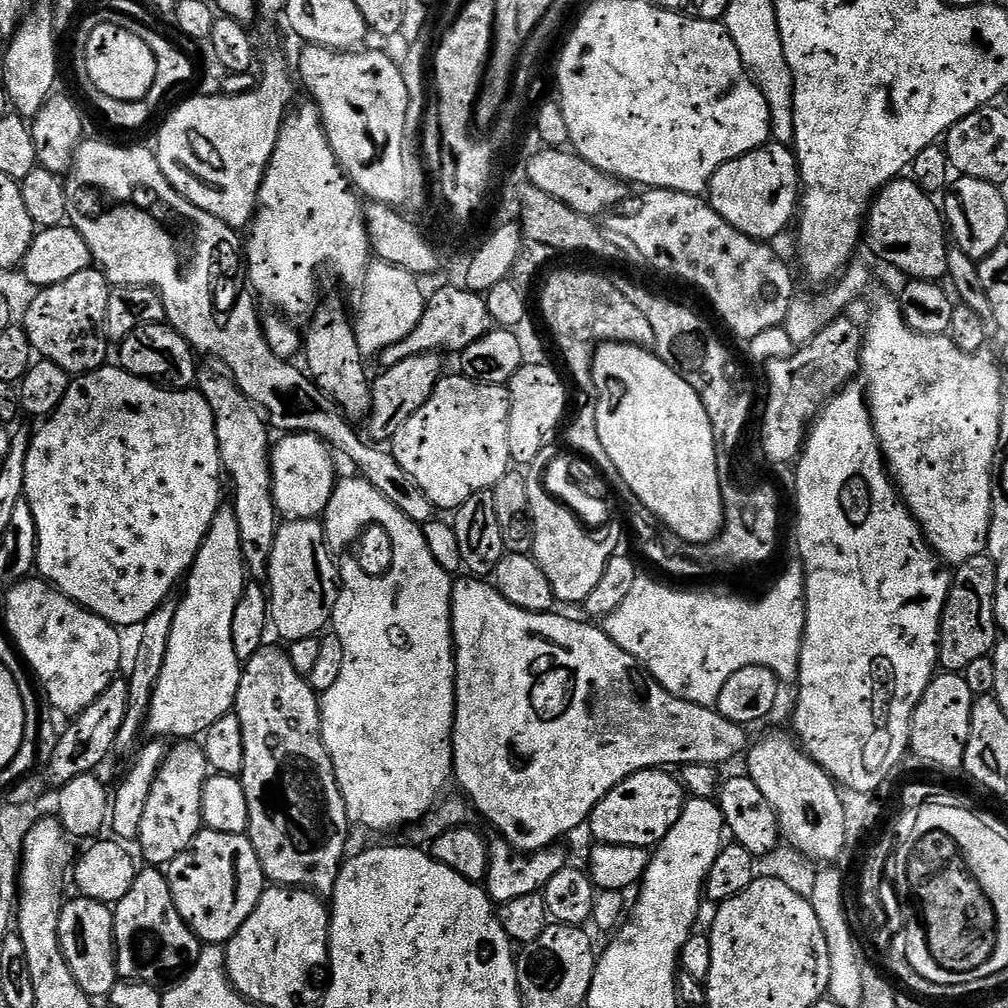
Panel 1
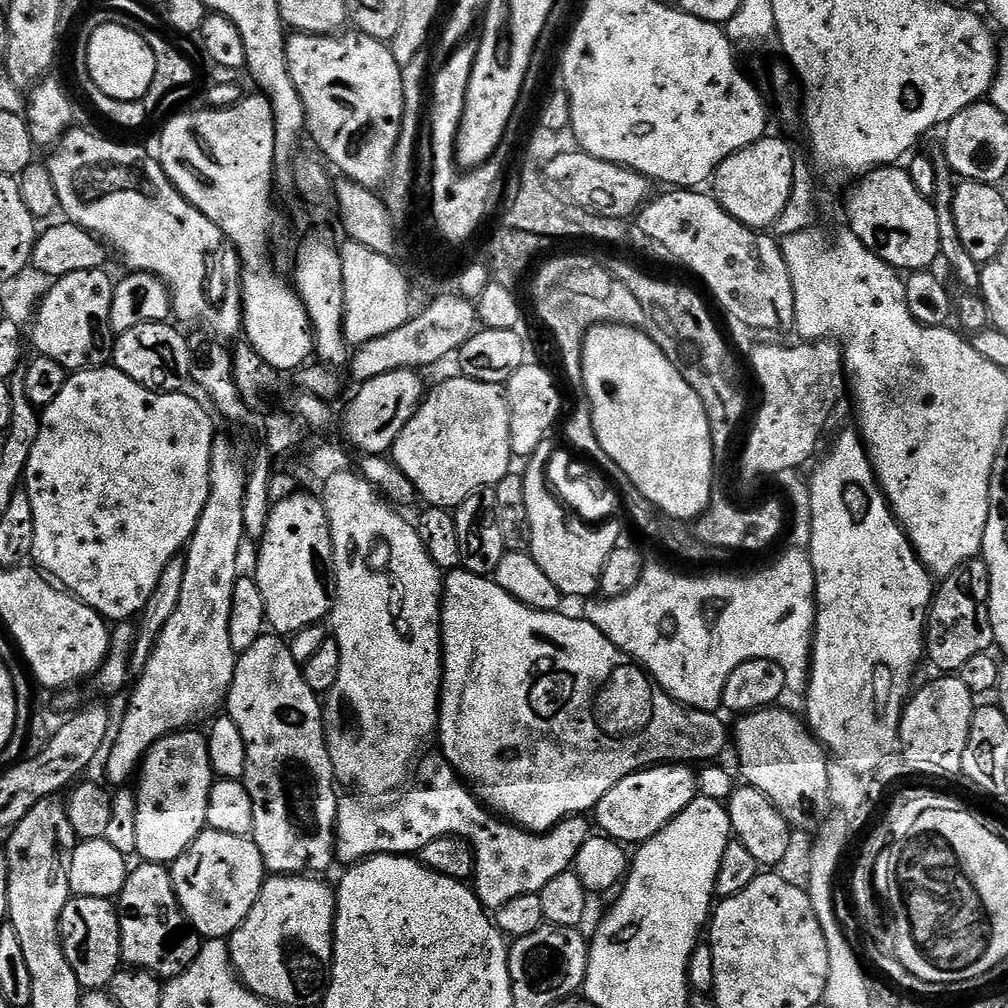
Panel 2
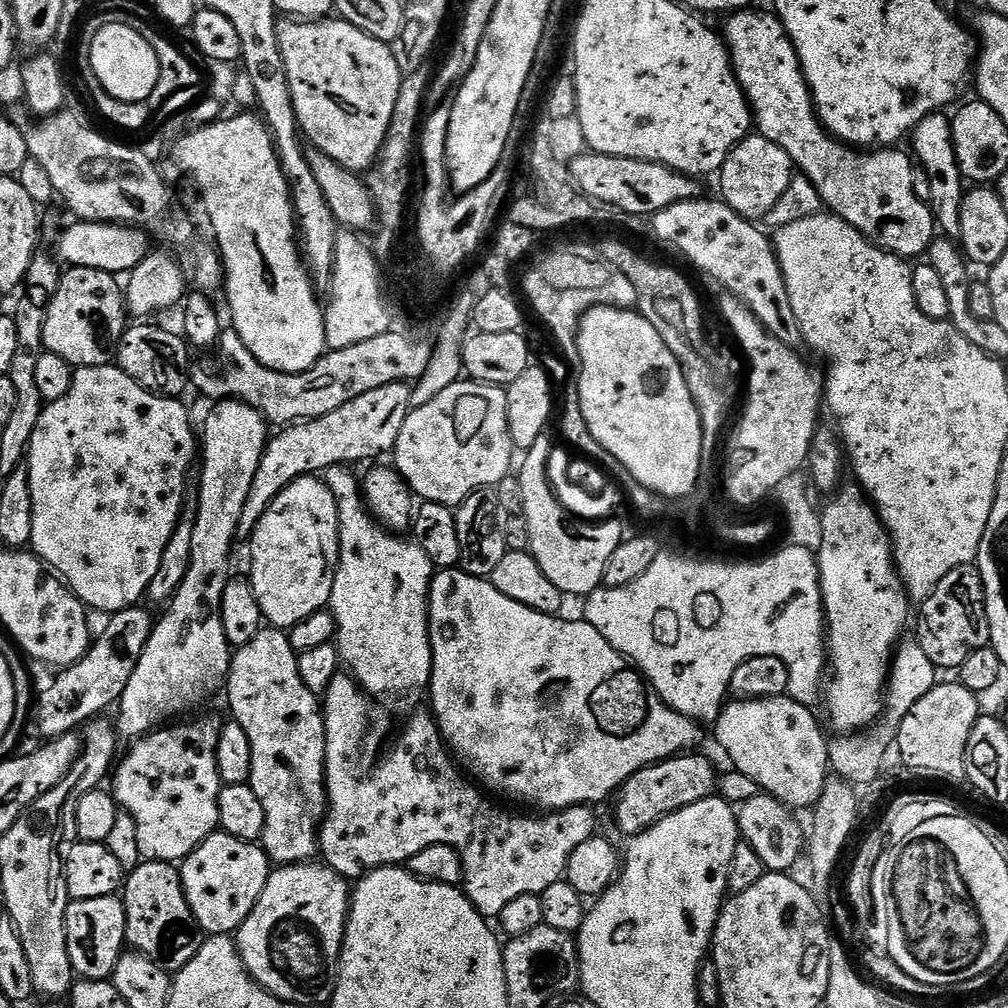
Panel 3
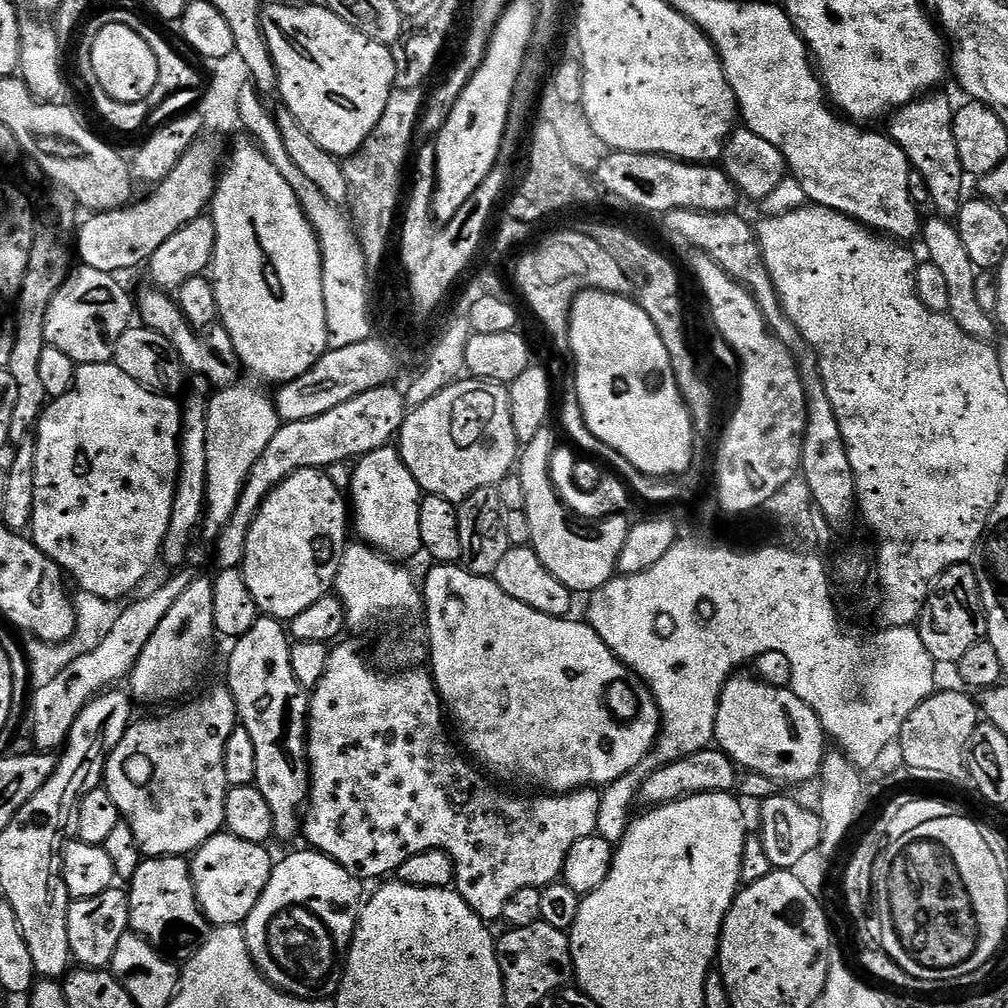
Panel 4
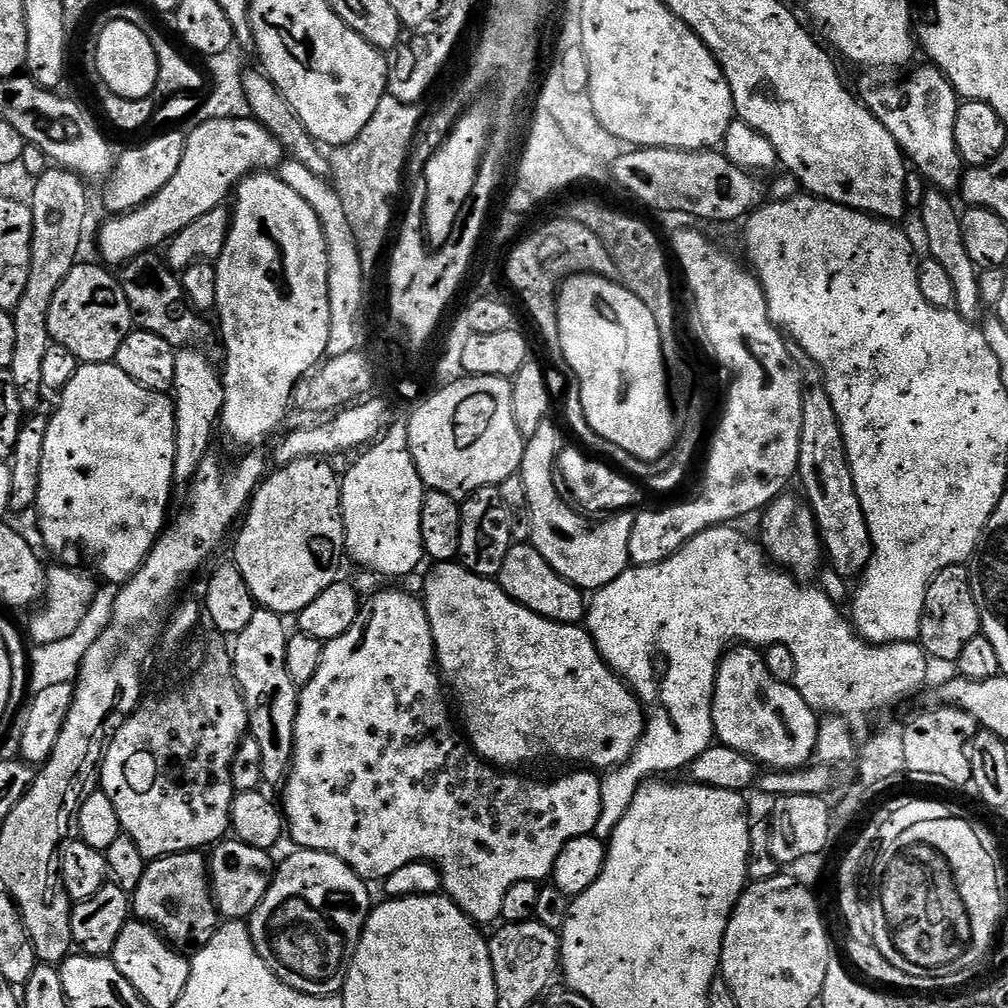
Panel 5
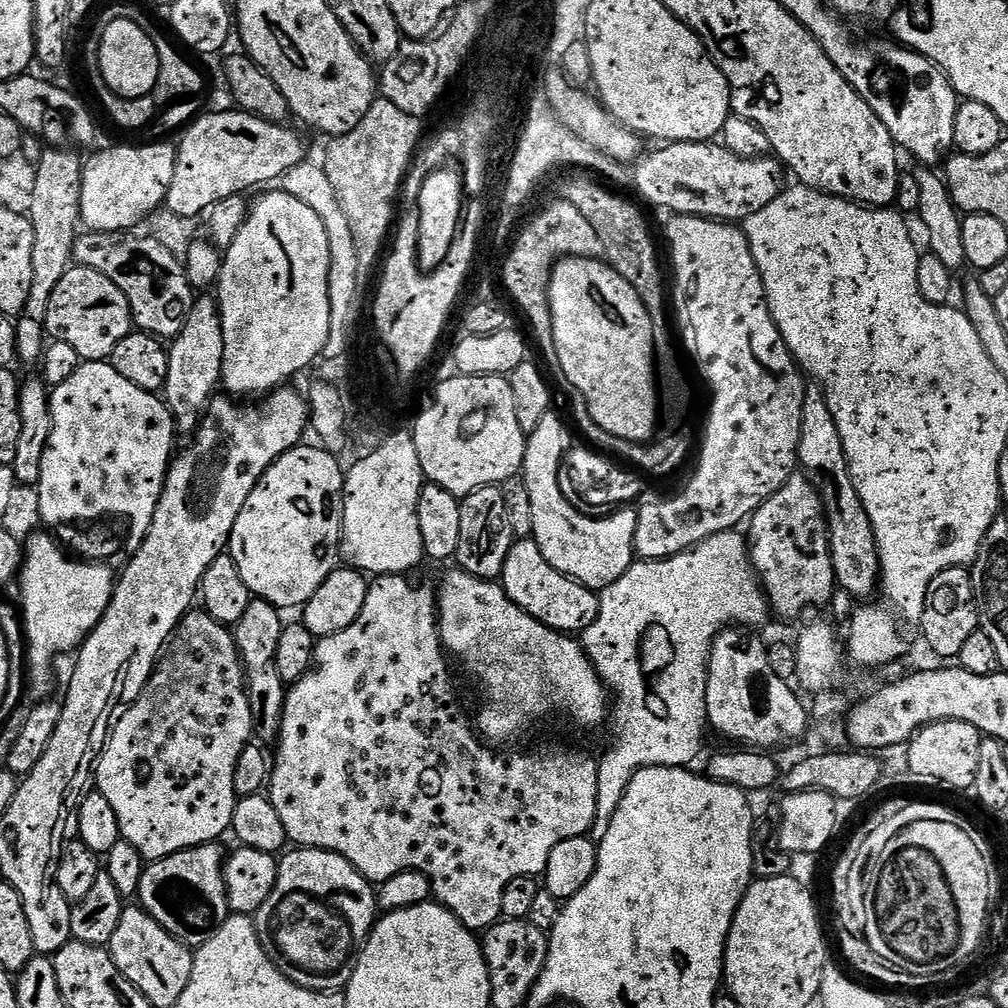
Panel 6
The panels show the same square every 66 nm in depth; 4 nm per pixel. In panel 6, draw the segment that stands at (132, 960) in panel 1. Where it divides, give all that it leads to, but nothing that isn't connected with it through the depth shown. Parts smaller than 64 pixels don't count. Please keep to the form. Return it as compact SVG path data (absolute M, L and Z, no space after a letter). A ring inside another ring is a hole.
M219 843L199 844L197 848L187 848L181 852L170 854L161 860L151 861L145 867L138 893L139 907L155 918L163 928L170 929L177 940L183 942L189 949L195 950L202 947L208 940L209 933L191 932L184 928L180 920L172 924L172 908L164 904L168 900L168 891L176 888L179 884L185 884L192 892L197 892L206 903L209 904L208 912L216 919L216 922L223 922L228 919L230 909L228 906L228 895L226 894L226 882L224 881L224 861L226 859L225 849L220 849Z

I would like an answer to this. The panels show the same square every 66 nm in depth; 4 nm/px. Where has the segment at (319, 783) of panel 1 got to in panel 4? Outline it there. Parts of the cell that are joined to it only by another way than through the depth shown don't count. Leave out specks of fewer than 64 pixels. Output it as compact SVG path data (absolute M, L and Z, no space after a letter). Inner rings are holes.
M261 615L260 619L235 641L232 653L228 656L228 681L226 687L236 703L239 723L250 730L250 739L254 741L254 762L258 765L258 774L254 787L266 798L270 805L270 814L274 814L273 837L278 841L292 840L302 832L302 809L308 802L308 702L309 693L294 678L294 669L290 666L290 654L293 641L290 632L279 620Z

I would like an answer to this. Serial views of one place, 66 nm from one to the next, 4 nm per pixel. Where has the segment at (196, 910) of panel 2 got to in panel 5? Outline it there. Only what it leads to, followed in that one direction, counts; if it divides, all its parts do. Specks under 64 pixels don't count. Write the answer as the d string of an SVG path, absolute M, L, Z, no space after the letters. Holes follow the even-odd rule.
M235 838L217 843L211 852L208 860L208 874L217 912L228 922L247 921L272 884L274 860L272 864L271 859L273 857L254 846L246 846L241 840Z

